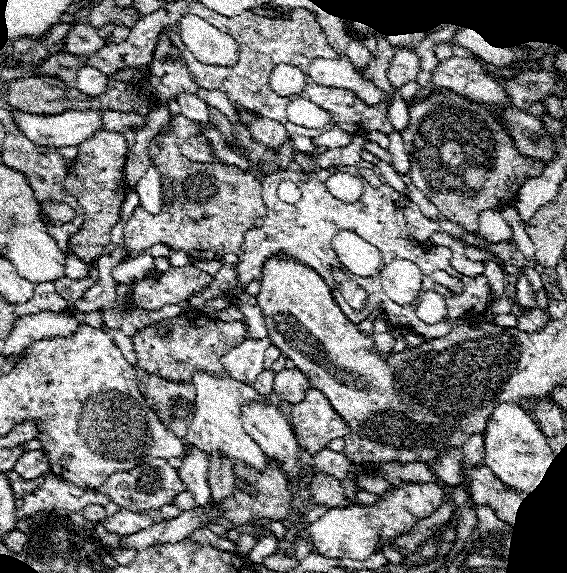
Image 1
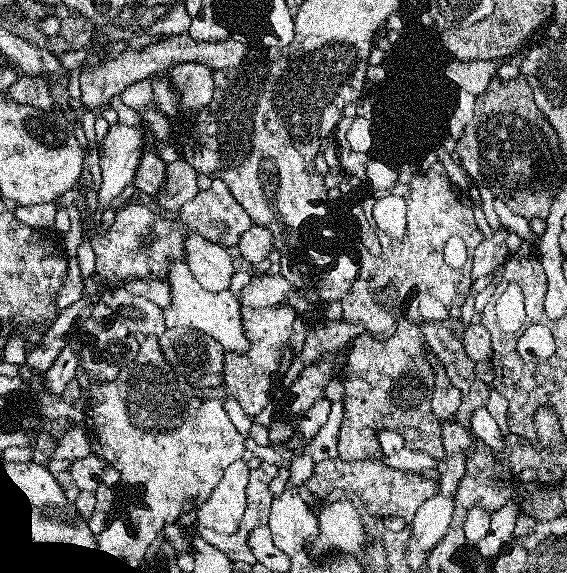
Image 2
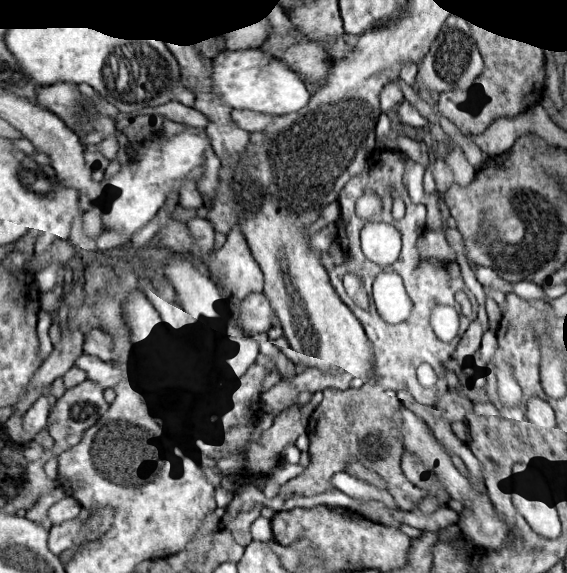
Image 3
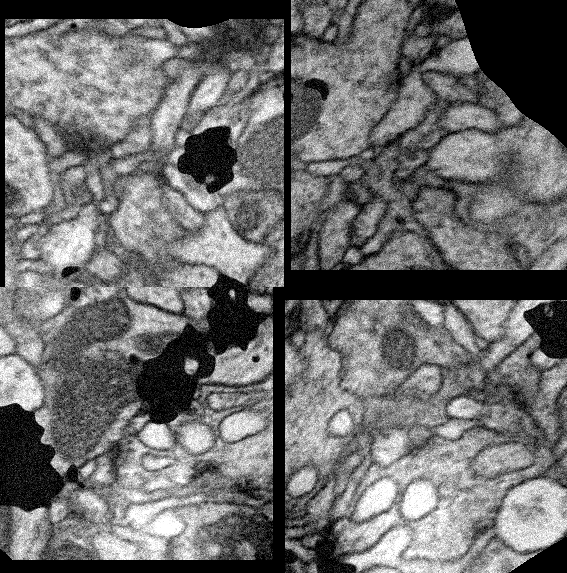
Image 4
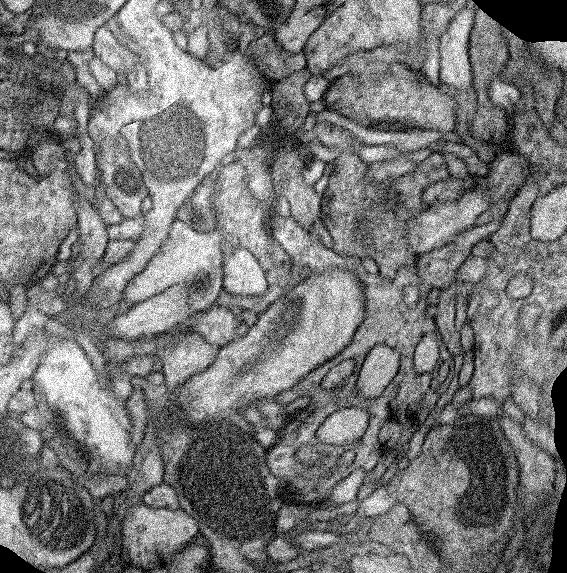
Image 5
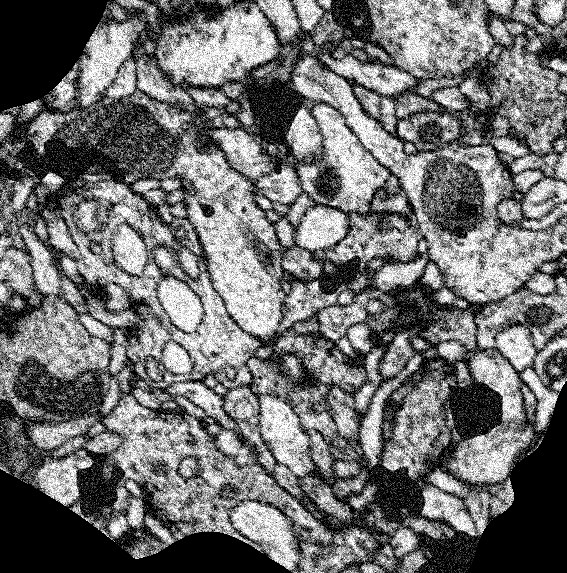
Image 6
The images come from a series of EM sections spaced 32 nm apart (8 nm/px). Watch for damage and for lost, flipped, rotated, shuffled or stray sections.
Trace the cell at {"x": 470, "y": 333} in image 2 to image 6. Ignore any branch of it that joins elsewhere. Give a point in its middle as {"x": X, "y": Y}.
{"x": 226, "y": 438}

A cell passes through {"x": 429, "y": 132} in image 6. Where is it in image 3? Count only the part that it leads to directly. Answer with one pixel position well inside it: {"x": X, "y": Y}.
{"x": 78, "y": 410}

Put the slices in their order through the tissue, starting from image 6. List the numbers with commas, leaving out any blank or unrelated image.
6, 5, 3, 1, 4, 2

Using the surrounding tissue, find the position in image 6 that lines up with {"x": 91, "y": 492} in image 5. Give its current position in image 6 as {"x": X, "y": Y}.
{"x": 153, "y": 6}

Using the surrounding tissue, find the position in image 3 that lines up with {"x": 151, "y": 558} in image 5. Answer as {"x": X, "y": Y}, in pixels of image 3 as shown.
{"x": 255, "y": 62}

